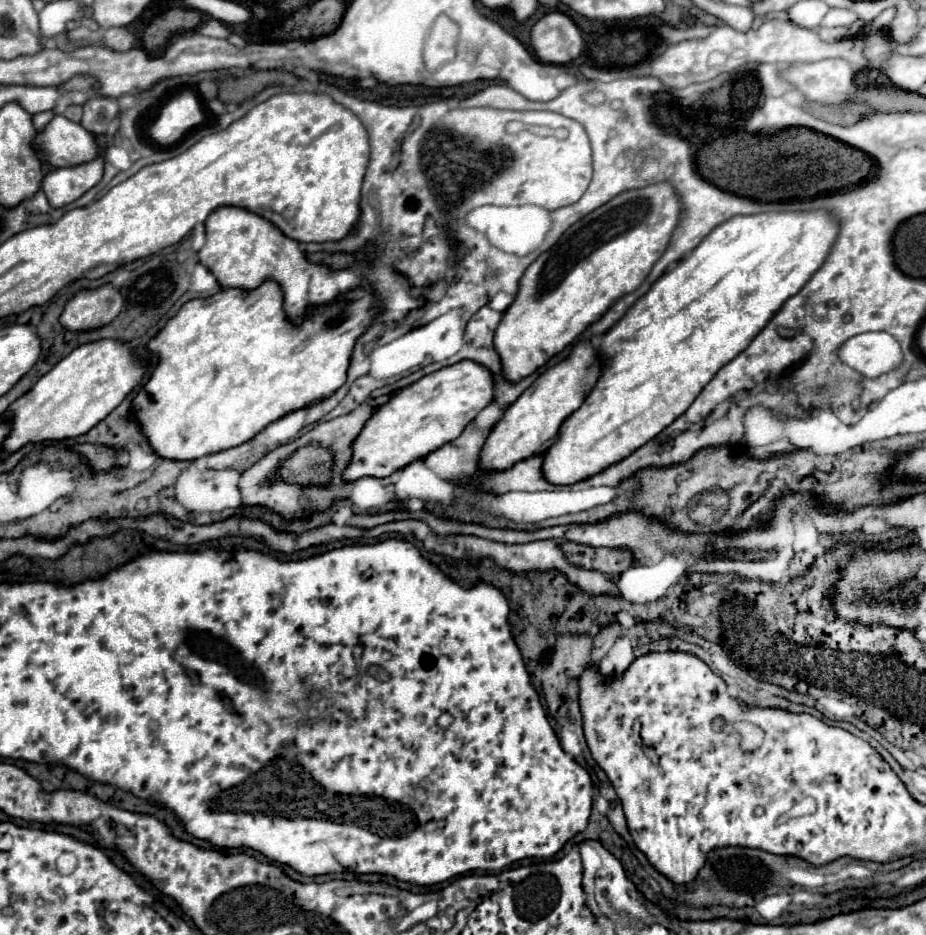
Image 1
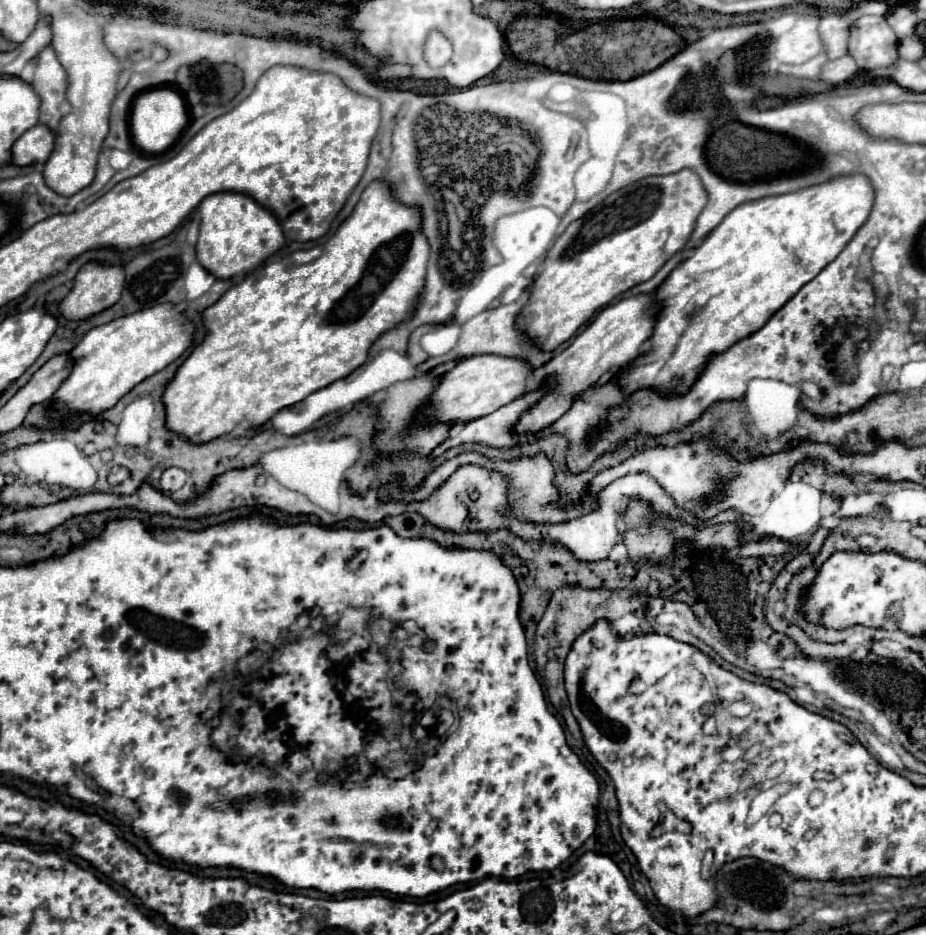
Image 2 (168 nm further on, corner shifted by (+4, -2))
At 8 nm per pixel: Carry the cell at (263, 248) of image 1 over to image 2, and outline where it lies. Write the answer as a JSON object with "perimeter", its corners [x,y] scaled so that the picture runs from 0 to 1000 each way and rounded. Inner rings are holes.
{"perimeter":[[[234,205],[215,218],[217,242],[213,257],[213,278],[232,297],[252,297],[260,291],[275,289],[286,276],[308,261],[299,233],[271,210],[260,205]]]}

